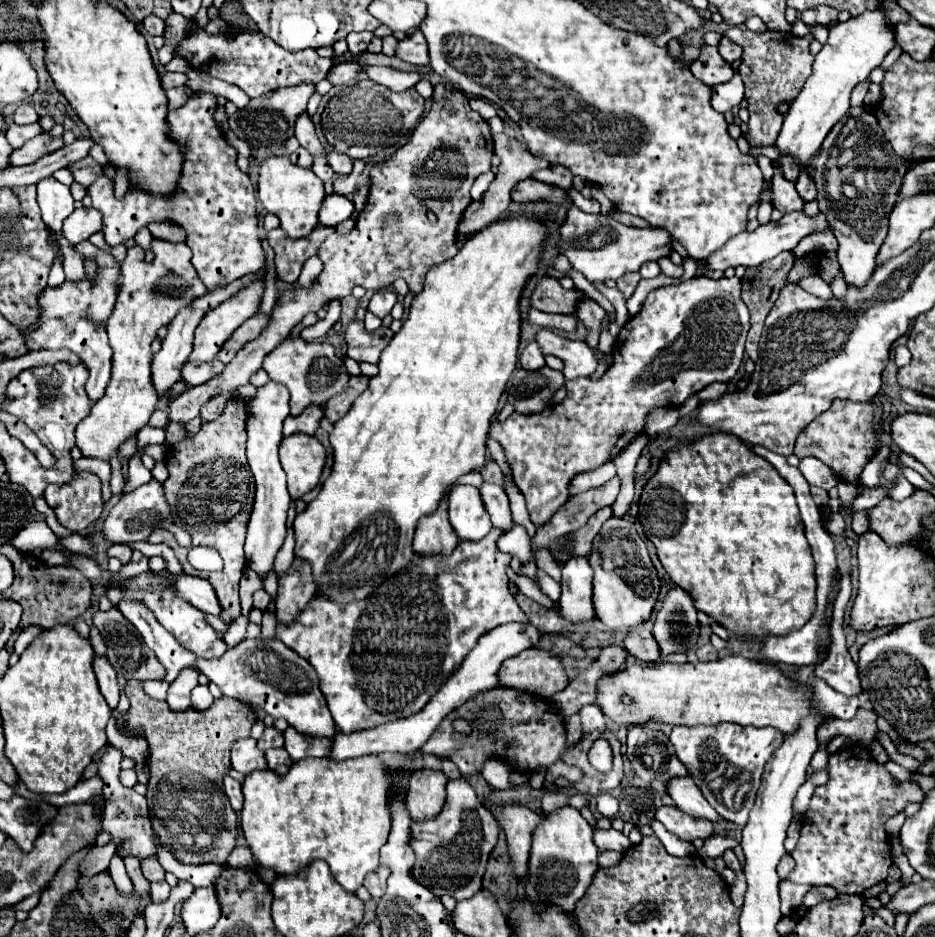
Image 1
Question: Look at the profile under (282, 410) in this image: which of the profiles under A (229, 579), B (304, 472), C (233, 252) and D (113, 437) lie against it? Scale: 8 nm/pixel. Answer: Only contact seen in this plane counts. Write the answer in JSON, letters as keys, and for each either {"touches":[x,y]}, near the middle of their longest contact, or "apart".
{"A":{"touches":[254,486]},"B":{"touches":[283,470]},"C":"apart","D":"apart"}

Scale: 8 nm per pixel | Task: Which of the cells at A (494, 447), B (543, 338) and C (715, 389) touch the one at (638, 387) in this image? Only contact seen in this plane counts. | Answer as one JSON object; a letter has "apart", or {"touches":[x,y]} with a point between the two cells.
{"A":{"touches":[503,454]},"B":{"touches":[577,377]},"C":{"touches":[711,383]}}

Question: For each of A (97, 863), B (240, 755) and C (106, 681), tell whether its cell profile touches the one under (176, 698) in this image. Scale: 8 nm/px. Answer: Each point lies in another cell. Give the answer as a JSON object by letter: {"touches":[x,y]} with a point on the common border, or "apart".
{"A":"apart","B":"apart","C":"apart"}

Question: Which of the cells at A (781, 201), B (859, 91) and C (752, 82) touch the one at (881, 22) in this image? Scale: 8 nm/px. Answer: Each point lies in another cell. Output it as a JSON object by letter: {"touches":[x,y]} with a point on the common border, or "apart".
{"A":{"touches":[783,173]},"B":{"touches":[853,89]},"C":{"touches":[806,80]}}

